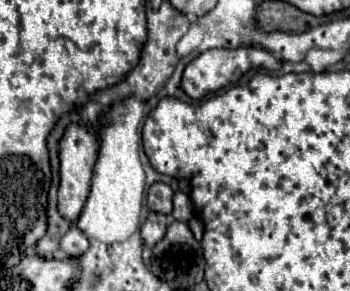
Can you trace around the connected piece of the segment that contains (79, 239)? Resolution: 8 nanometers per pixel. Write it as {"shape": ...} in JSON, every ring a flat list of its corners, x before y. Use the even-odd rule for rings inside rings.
{"shape":[[73,225,61,239,61,251,69,257,81,257,87,249,89,249,89,241,81,233,81,229,77,229,77,225]]}

